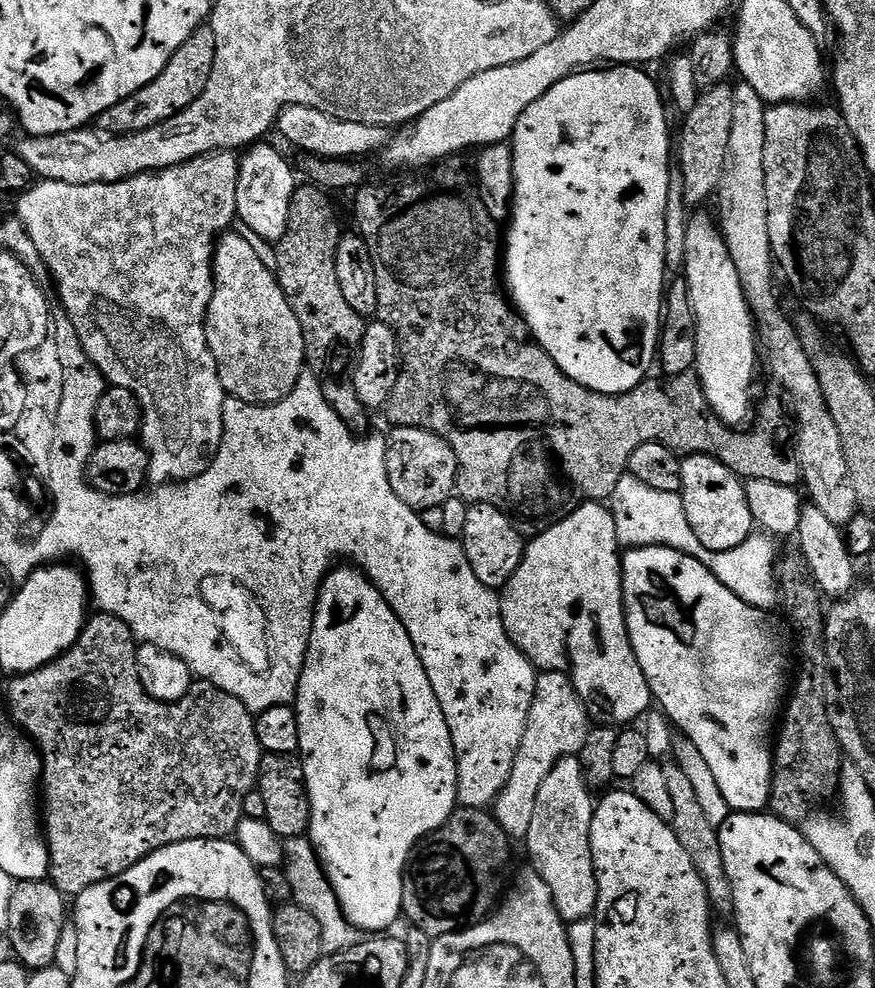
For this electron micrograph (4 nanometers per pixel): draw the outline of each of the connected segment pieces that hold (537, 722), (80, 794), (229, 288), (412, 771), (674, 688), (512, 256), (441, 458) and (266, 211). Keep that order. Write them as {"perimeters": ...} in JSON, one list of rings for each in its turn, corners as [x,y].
{"perimeters":[[[[541,671],[536,677],[536,693],[526,726],[526,734],[514,764],[514,770],[494,805],[494,815],[502,830],[513,841],[523,841],[534,818],[534,806],[538,803],[538,790],[559,760],[568,756],[579,757],[590,731],[587,708],[576,693],[567,672]]],[[[97,611],[96,616],[89,615],[87,617],[84,629],[80,631],[80,636],[76,639],[76,645],[68,652],[62,653],[54,662],[50,662],[46,666],[42,666],[38,670],[28,672],[24,676],[11,677],[8,684],[8,708],[11,719],[14,721],[17,728],[23,730],[34,741],[37,748],[40,750],[40,759],[44,762],[44,774],[42,777],[42,824],[46,829],[46,839],[48,841],[48,858],[50,861],[50,883],[59,890],[66,898],[75,898],[85,892],[86,889],[100,884],[103,880],[113,880],[116,876],[120,876],[126,870],[130,870],[138,863],[139,860],[144,860],[152,852],[158,851],[159,848],[165,848],[171,844],[178,842],[186,842],[187,840],[223,840],[231,837],[239,826],[240,821],[245,819],[243,812],[243,799],[246,798],[251,791],[258,788],[260,778],[260,762],[264,759],[266,753],[261,748],[258,730],[256,729],[257,717],[249,708],[242,702],[238,702],[238,698],[234,698],[230,694],[226,694],[218,686],[206,684],[203,682],[193,683],[188,695],[182,697],[177,704],[163,704],[154,698],[150,698],[150,694],[146,694],[146,690],[142,686],[142,682],[138,678],[138,666],[136,665],[136,649],[138,641],[133,636],[130,626],[126,626],[126,622],[122,622],[122,618],[112,616],[108,612]]],[[[221,235],[216,242],[216,254],[212,257],[214,294],[206,322],[210,354],[214,354],[218,378],[229,397],[247,404],[277,404],[296,389],[300,375],[306,370],[302,326],[276,278],[275,271],[269,265],[267,268],[263,258],[256,253],[257,245],[247,235],[232,235]]],[[[355,566],[333,567],[320,586],[320,597],[316,599],[316,613],[312,615],[308,657],[304,660],[304,669],[298,682],[294,709],[300,743],[298,759],[304,767],[304,777],[312,807],[312,821],[307,835],[316,848],[316,854],[320,857],[325,872],[328,873],[328,881],[332,884],[340,909],[344,911],[344,917],[352,923],[352,927],[361,933],[368,932],[364,934],[387,933],[391,929],[388,927],[396,919],[401,919],[404,906],[404,877],[418,845],[433,832],[438,831],[458,807],[456,799],[458,766],[454,754],[454,742],[450,738],[450,726],[446,726],[446,714],[442,714],[442,706],[438,706],[438,694],[434,694],[434,686],[430,686],[426,666],[422,666],[422,658],[418,658],[418,650],[414,650],[414,642],[410,642],[410,634],[406,634],[406,626],[402,626],[398,614],[394,614],[384,595]]],[[[632,548],[631,550],[625,551],[622,556],[622,571],[624,574],[624,617],[628,620],[628,637],[630,642],[634,646],[634,654],[638,658],[638,666],[642,666],[642,674],[646,674],[648,679],[648,685],[652,691],[655,703],[662,709],[664,716],[679,730],[690,742],[694,743],[702,757],[706,758],[707,765],[710,766],[711,773],[714,774],[715,781],[718,782],[718,787],[722,790],[722,796],[729,804],[733,813],[738,812],[758,812],[763,813],[765,809],[769,807],[772,799],[772,770],[774,767],[774,737],[778,732],[778,721],[782,716],[782,705],[786,700],[786,693],[790,688],[790,676],[788,680],[788,640],[784,637],[784,632],[780,629],[778,621],[772,617],[765,609],[755,608],[750,606],[746,602],[742,602],[742,598],[738,598],[738,594],[734,594],[723,582],[715,576],[711,570],[706,567],[702,562],[698,562],[698,558],[693,556],[687,556],[685,552],[679,552],[673,548]]],[[[608,66],[603,70],[585,70],[575,72],[573,76],[567,76],[562,82],[558,82],[558,86],[546,90],[546,94],[542,94],[542,98],[538,98],[538,102],[534,102],[534,106],[530,106],[530,110],[526,110],[526,114],[522,114],[522,118],[518,118],[518,126],[512,132],[510,141],[516,181],[514,182],[515,192],[512,195],[512,211],[506,224],[506,235],[502,240],[502,280],[506,285],[510,303],[520,313],[523,320],[528,323],[528,331],[532,333],[532,339],[546,350],[546,354],[550,354],[550,358],[554,358],[556,365],[570,379],[586,386],[591,392],[601,392],[607,396],[620,396],[624,392],[632,392],[643,380],[649,379],[651,372],[648,371],[651,370],[652,364],[654,368],[658,360],[662,317],[666,311],[666,280],[664,284],[664,276],[666,277],[668,272],[668,241],[670,239],[670,233],[668,233],[668,191],[672,188],[672,176],[668,173],[668,167],[671,164],[673,167],[674,164],[674,140],[673,137],[672,140],[668,137],[668,112],[664,109],[664,100],[660,97],[660,88],[644,72],[647,71],[640,66]]],[[[393,427],[391,431],[386,436],[386,474],[394,494],[421,514],[427,513],[427,508],[440,510],[456,492],[456,476],[460,467],[454,450],[442,437],[421,428]]],[[[260,142],[249,147],[240,160],[238,206],[236,207],[239,223],[241,225],[244,223],[249,228],[247,231],[257,241],[280,241],[288,233],[290,202],[294,198],[297,187],[298,181],[292,173],[292,168],[284,161],[284,156],[278,149],[271,148],[268,142]]]]}

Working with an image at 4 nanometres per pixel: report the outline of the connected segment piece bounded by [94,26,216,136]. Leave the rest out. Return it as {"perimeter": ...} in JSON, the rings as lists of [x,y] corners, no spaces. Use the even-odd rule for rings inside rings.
{"perimeter":[[[201,26],[178,46],[176,53],[166,62],[166,66],[142,90],[126,97],[120,104],[110,106],[101,116],[96,117],[94,124],[101,133],[109,136],[133,136],[136,132],[145,132],[186,110],[206,90],[210,74],[214,70],[216,39],[211,26]]]}

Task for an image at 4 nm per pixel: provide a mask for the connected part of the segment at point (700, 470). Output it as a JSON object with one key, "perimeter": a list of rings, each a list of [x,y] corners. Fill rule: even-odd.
{"perimeter":[[[685,456],[681,459],[680,492],[690,522],[690,530],[711,552],[729,552],[742,546],[754,532],[750,506],[746,502],[745,481],[734,475],[725,464],[709,456]]]}

